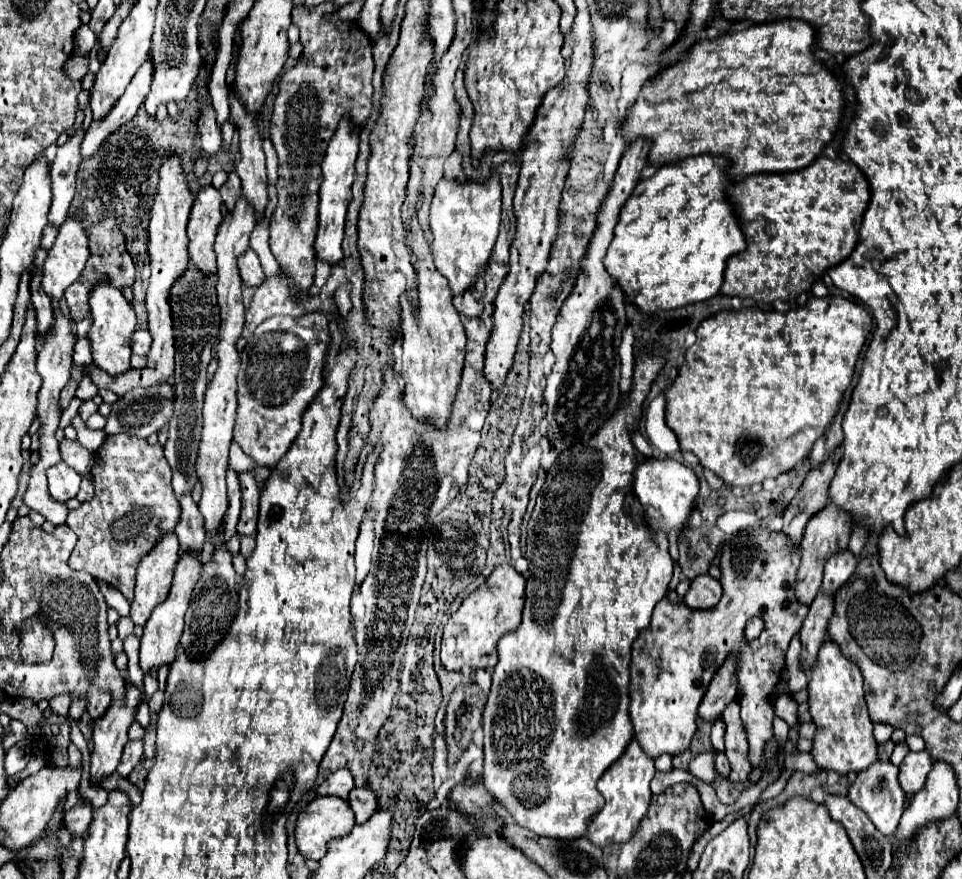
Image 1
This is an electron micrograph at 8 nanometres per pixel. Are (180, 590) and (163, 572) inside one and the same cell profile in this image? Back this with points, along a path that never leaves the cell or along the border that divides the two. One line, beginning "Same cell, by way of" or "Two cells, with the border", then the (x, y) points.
Two cells, with the border (144, 628), (147, 621), (151, 618), (155, 607), (158, 607), (169, 596), (175, 567), (179, 562), (181, 553)

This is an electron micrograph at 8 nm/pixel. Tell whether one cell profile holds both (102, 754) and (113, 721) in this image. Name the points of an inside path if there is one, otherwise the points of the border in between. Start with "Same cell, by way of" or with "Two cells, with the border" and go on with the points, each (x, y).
Same cell, by way of (107, 742)

